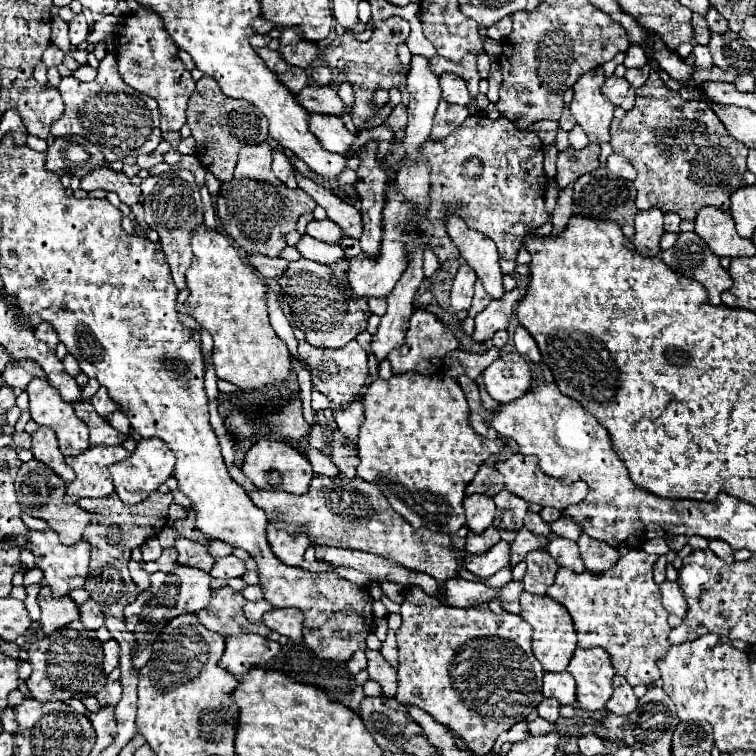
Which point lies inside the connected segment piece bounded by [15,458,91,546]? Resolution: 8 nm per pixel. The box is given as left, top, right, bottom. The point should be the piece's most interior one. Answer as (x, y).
(40, 491)

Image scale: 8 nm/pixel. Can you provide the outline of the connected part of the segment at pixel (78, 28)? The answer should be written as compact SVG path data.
M75 16L75 18L69 22L69 40L71 40L71 44L73 44L73 46L79 46L79 44L87 38L87 34L89 34L87 22Z

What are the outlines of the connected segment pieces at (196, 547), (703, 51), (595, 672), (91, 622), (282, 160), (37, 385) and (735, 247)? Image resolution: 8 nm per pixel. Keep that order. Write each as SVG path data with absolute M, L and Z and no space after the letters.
M177 536L175 538L175 550L179 552L179 558L177 558L179 564L197 566L205 572L209 572L213 562L215 562L215 558L209 554L209 544L199 544L199 542Z
M695 44L695 48L693 48L693 54L695 54L695 66L697 66L697 68L707 68L707 70L711 70L711 68L713 68L711 52L707 50L707 46Z
M577 648L567 672L577 682L577 706L583 710L601 710L613 694L615 668L603 648Z
M87 600L83 606L79 606L79 610L81 610L81 622L87 630L97 630L105 624L101 606L95 600Z
M283 150L273 152L273 172L275 176L289 188L297 188L295 184L295 168L291 166L289 158L283 154Z
M33 378L27 386L31 418L39 426L55 430L59 448L65 456L77 456L89 448L89 430L83 420L75 416L69 402L63 402L59 392L43 378Z
M707 206L699 210L695 218L695 232L707 242L707 246L715 256L737 258L737 256L755 254L753 242L737 234L731 214L715 206Z

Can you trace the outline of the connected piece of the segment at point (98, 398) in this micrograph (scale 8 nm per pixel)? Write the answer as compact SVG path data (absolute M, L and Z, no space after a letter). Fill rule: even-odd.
M101 386L101 388L97 390L97 394L91 398L91 404L95 406L95 410L97 410L103 418L107 418L111 412L117 410L117 404L107 396L107 392L105 392L103 386Z

